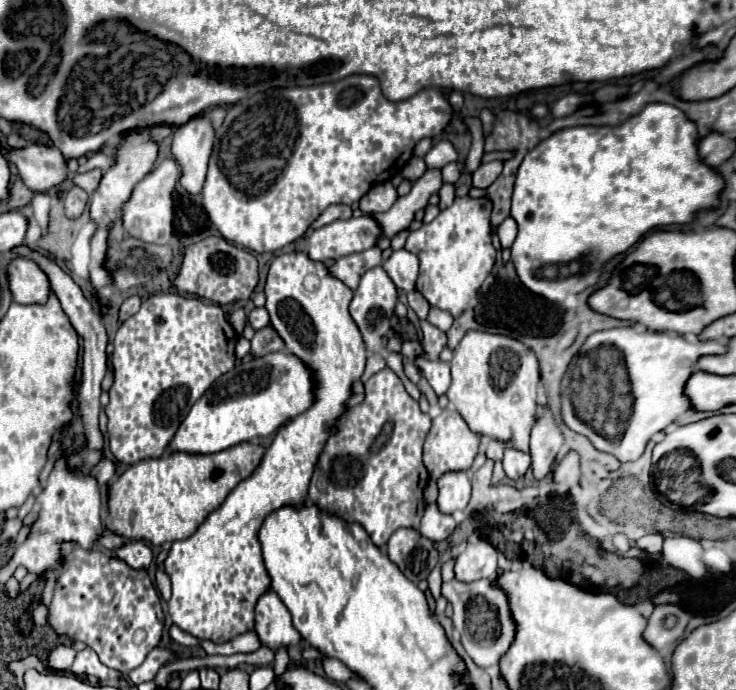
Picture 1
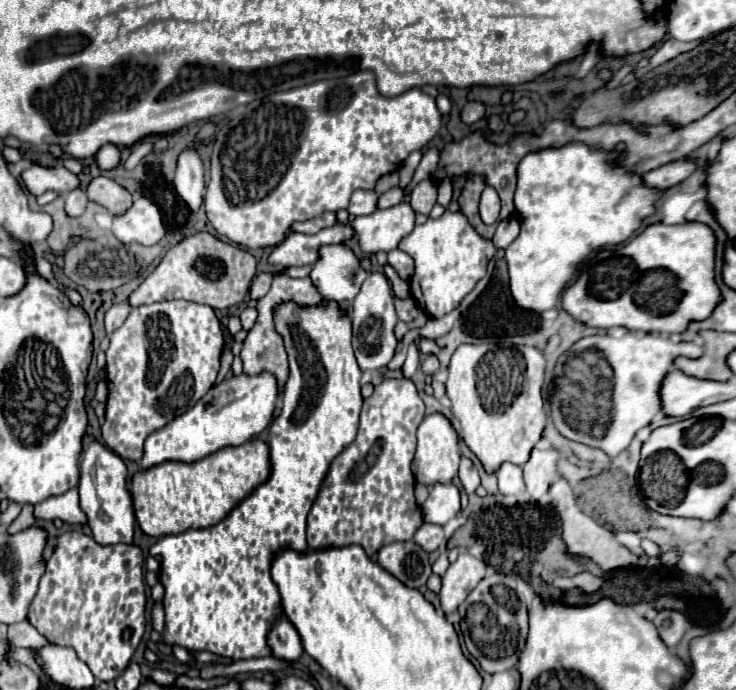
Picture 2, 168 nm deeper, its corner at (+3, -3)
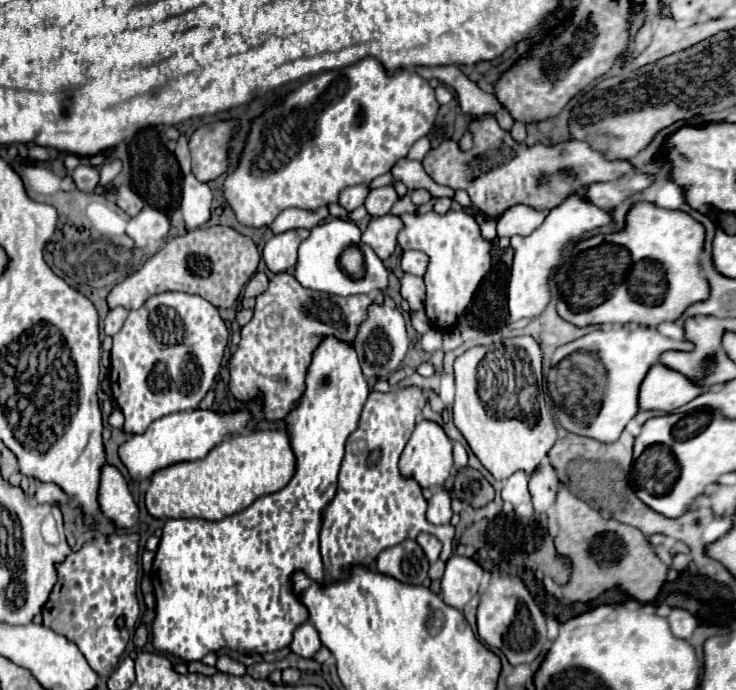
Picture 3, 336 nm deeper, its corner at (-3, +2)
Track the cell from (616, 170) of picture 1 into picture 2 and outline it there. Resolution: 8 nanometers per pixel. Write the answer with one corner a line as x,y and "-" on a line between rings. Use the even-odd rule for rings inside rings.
567,143
561,147
531,151
519,161
515,209
523,221
519,237
505,249
511,295
517,305
537,313
553,309
583,261
587,261
593,253
603,251
605,247
627,241
641,227
643,219
655,213
655,203
663,191
645,185
637,173
619,163
619,157
625,155
625,151
627,147
623,143
619,143
615,151
595,149
587,143

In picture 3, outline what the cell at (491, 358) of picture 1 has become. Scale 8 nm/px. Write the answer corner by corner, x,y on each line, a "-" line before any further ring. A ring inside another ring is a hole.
515,336
501,340
493,346
477,346
467,350
463,356
455,360
455,402
453,402
453,422
467,440
473,454
481,460
481,464
495,476
495,480
505,480
515,472
525,472
531,476
541,460
549,454
557,440
557,428
551,410
541,398
541,350
537,340
531,336
-
537,402
537,408
531,408
-
533,416
539,416
539,422
527,424

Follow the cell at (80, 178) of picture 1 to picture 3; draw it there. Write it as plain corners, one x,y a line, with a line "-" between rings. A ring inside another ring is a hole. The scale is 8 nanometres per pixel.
119,186
115,190
115,204
127,212
129,216
137,216
141,210
143,210
143,200
129,188
129,186

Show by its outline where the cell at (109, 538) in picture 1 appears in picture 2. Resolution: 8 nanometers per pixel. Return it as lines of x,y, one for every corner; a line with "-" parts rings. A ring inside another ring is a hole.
75,487
59,497
49,497
41,505
35,505
33,515
35,519
61,519
71,525
87,525
87,517
79,505
79,495

